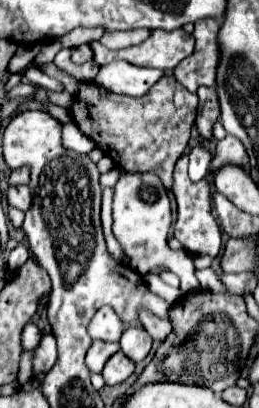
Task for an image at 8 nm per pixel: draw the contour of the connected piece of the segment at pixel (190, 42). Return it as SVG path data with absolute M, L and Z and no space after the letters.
M155 29L151 33L151 37L147 41L143 41L141 45L119 49L119 51L111 51L105 45L101 45L99 41L89 41L87 45L93 51L95 63L101 67L111 61L123 59L137 67L155 67L155 69L165 71L165 69L177 67L185 57L189 57L193 53L195 39L193 39L193 35L185 33L183 29L175 29L175 31L157 31Z

